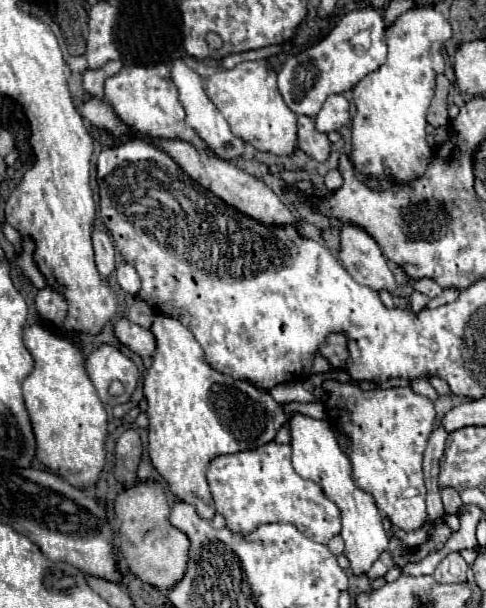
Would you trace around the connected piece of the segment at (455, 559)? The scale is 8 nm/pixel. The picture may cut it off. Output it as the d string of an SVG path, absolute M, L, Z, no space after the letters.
M450 553L434 571L438 583L464 583L466 581L466 561L460 553Z

